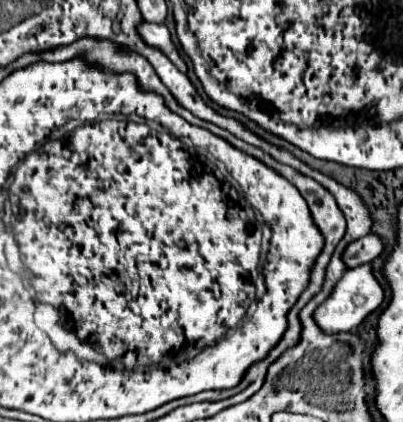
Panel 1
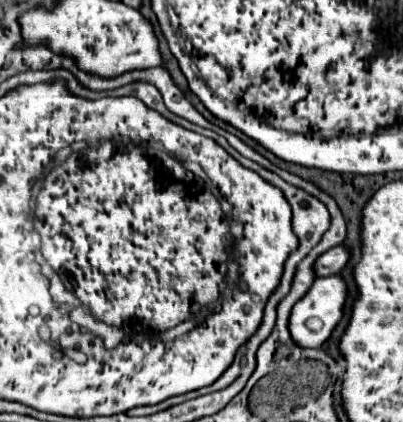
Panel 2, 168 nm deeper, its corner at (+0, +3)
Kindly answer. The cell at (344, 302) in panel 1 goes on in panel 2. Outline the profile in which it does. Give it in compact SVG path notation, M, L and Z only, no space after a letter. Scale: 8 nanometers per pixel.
M335 274L327 278L317 278L311 290L293 306L293 312L289 318L289 330L293 340L305 348L319 348L333 334L337 324L343 320L347 294L349 294L349 288L343 276Z

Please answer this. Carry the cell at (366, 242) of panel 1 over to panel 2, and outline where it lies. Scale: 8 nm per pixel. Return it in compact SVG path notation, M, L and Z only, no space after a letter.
M335 246L327 250L317 262L315 262L315 272L317 276L329 276L329 274L339 274L345 264L351 260L351 252L347 246Z

